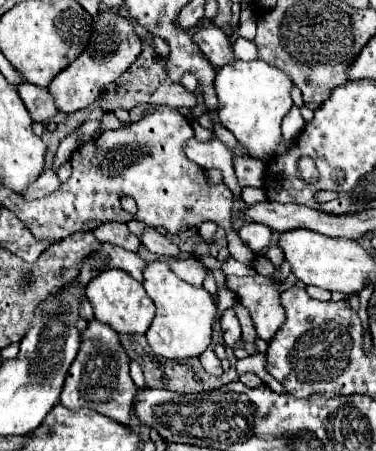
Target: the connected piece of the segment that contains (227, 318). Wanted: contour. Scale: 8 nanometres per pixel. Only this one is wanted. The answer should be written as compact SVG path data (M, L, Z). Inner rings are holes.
M228 308L222 312L222 318L220 318L220 326L222 326L222 334L224 334L224 344L226 346L234 346L238 340L240 340L240 324L238 324L238 318L234 316L234 310Z

